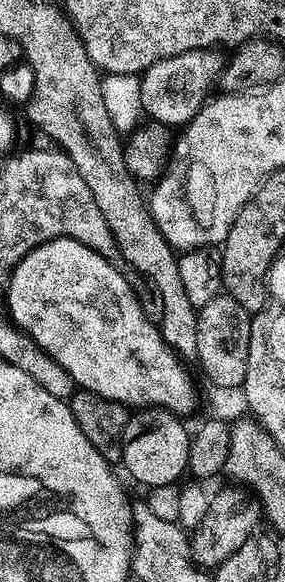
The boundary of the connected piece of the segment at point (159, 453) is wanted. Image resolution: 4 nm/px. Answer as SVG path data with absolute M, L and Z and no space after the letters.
M142 408L131 413L130 422L124 428L122 437L121 465L139 482L143 488L175 484L181 474L187 473L188 448L192 437L191 431L181 417L169 410Z

